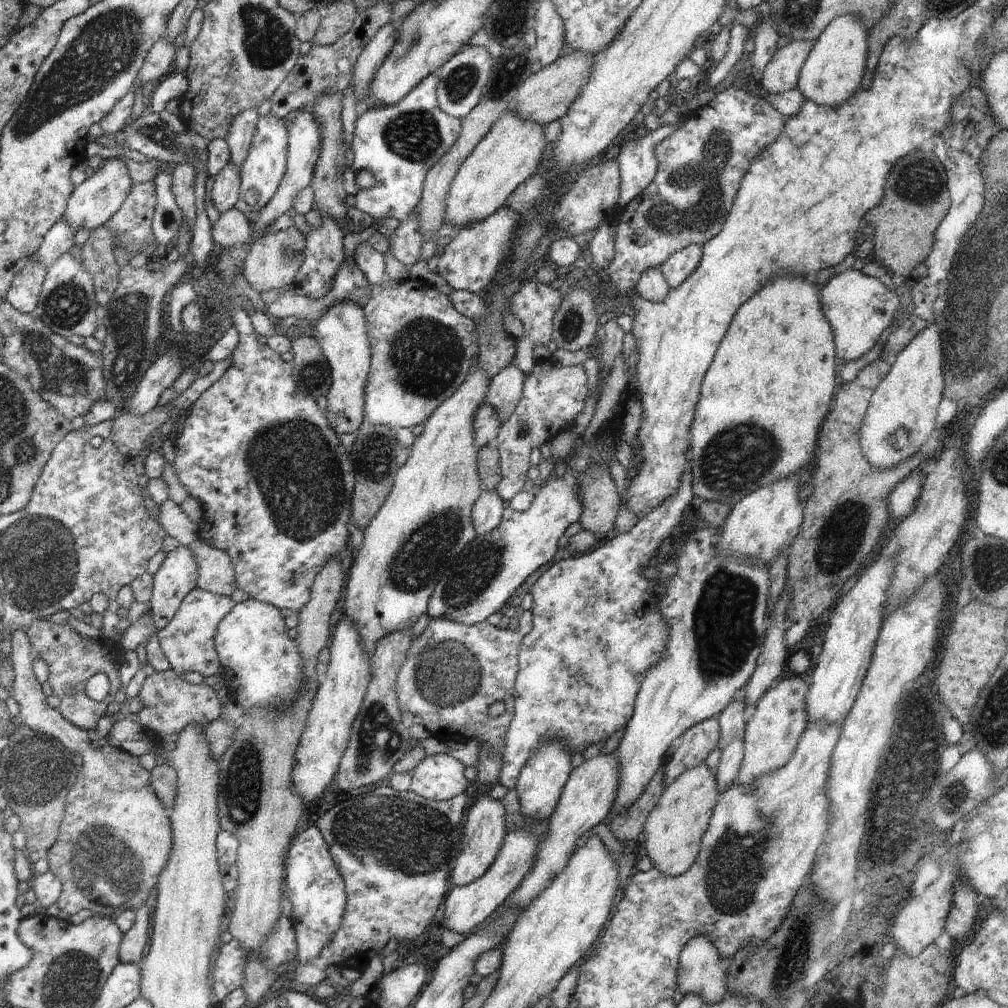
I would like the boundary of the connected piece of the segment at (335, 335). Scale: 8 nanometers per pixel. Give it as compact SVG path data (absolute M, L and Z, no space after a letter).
M338 302L326 314L315 320L310 336L316 340L331 369L332 388L325 396L328 410L324 414L330 428L338 434L352 434L364 422L364 388L371 364L368 322L362 306L354 302Z

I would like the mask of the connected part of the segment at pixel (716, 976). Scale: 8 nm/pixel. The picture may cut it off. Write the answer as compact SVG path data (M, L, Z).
M698 934L695 938L688 940L688 943L682 948L678 962L678 984L677 988L683 995L688 992L702 996L702 1000L716 1004L723 1000L727 993L727 983L725 982L727 968L729 967L729 959L720 956L720 950L716 948L716 944L712 944L712 940L704 934Z

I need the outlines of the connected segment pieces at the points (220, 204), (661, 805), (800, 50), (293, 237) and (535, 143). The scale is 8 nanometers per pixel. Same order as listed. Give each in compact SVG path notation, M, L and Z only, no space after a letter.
M228 160L226 166L215 176L216 182L211 187L210 198L220 214L235 209L240 192L240 173L241 168Z
M706 762L698 764L672 780L650 812L642 830L645 840L638 850L647 855L654 867L666 876L680 876L696 861L701 840L719 800L717 788L714 770Z
M792 40L789 44L786 44L783 48L778 48L772 60L768 62L766 68L762 72L762 87L770 94L782 94L783 92L794 90L798 87L799 75L806 61L806 58L810 55L815 42L810 40Z
M295 225L286 230L264 234L261 238L256 239L248 250L243 269L244 278L251 288L260 293L280 290L284 289L285 286L293 285L298 268L304 262L305 241L305 235Z
M512 107L490 128L488 135L480 140L454 176L448 188L442 224L451 225L457 230L466 224L476 224L490 218L496 210L506 207L506 200L520 184L540 170L547 144L544 140L544 127L536 122L522 120L512 112Z

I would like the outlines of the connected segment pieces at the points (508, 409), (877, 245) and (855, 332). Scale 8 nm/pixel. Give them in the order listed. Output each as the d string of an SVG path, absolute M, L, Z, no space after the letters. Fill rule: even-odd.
M514 358L504 362L500 372L494 376L488 388L488 396L484 403L490 404L496 414L500 416L500 422L506 423L521 400L524 378L526 374L516 366Z
M930 147L916 149L896 163L896 168L890 172L887 182L882 204L878 204L876 208L866 212L862 226L868 225L874 230L874 237L872 238L874 249L870 257L885 267L890 274L908 278L914 268L918 264L922 264L931 253L934 234L940 222L944 220L944 216L949 212L951 200L947 188L946 170ZM910 172L914 172L912 178L908 176Z
M860 265L832 278L820 289L820 306L830 324L835 343L837 371L850 362L862 358L866 352L878 346L883 335L898 314L899 293L889 290L876 277L866 276Z

